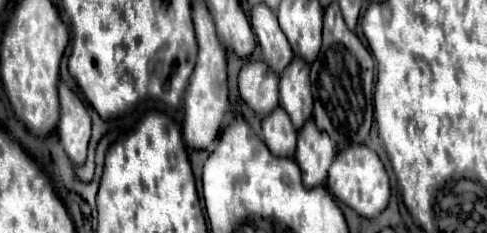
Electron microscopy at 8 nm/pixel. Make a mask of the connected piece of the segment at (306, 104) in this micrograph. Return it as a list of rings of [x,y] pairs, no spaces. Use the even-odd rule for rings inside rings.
[[[294,58],[280,76],[280,106],[288,112],[296,128],[312,118],[312,88],[308,72],[310,66],[302,58]]]

